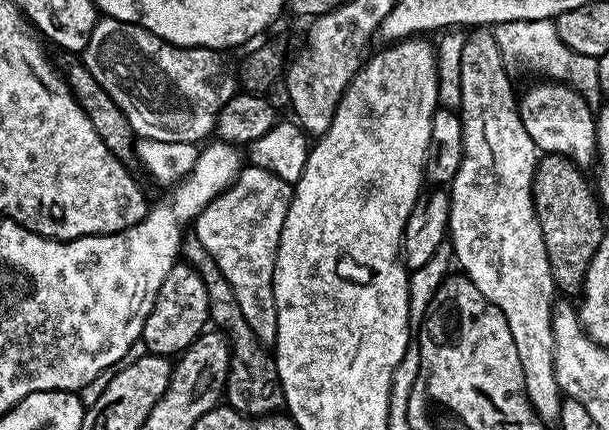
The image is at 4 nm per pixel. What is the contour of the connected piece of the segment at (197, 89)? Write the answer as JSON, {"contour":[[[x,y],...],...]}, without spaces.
{"contour":[[[102,16],[91,31],[83,60],[99,87],[115,99],[138,138],[201,143],[213,133],[217,112],[239,92],[238,74],[225,56],[215,49],[182,49],[141,25]]]}

